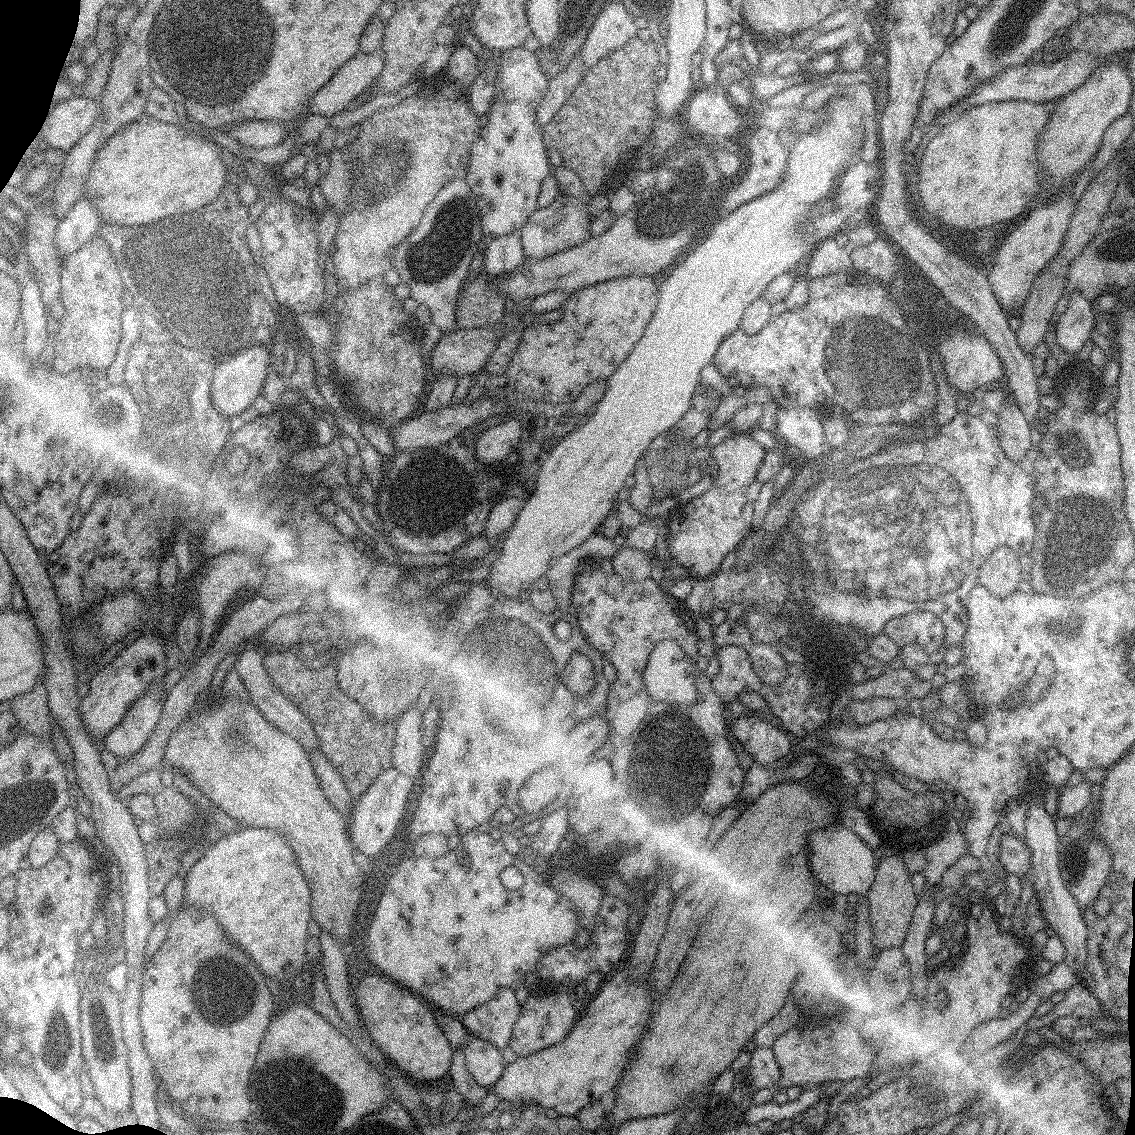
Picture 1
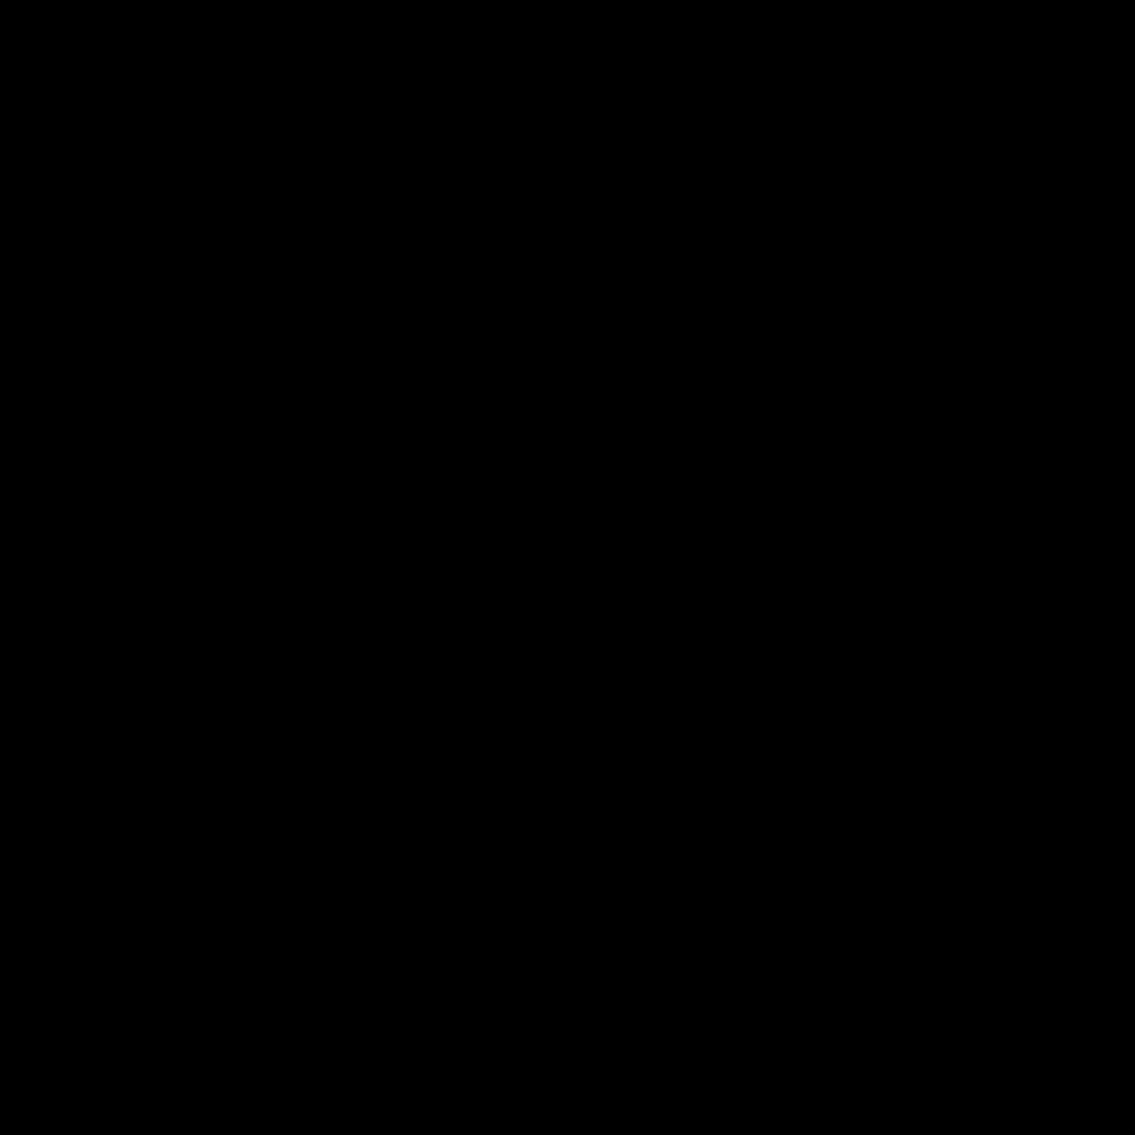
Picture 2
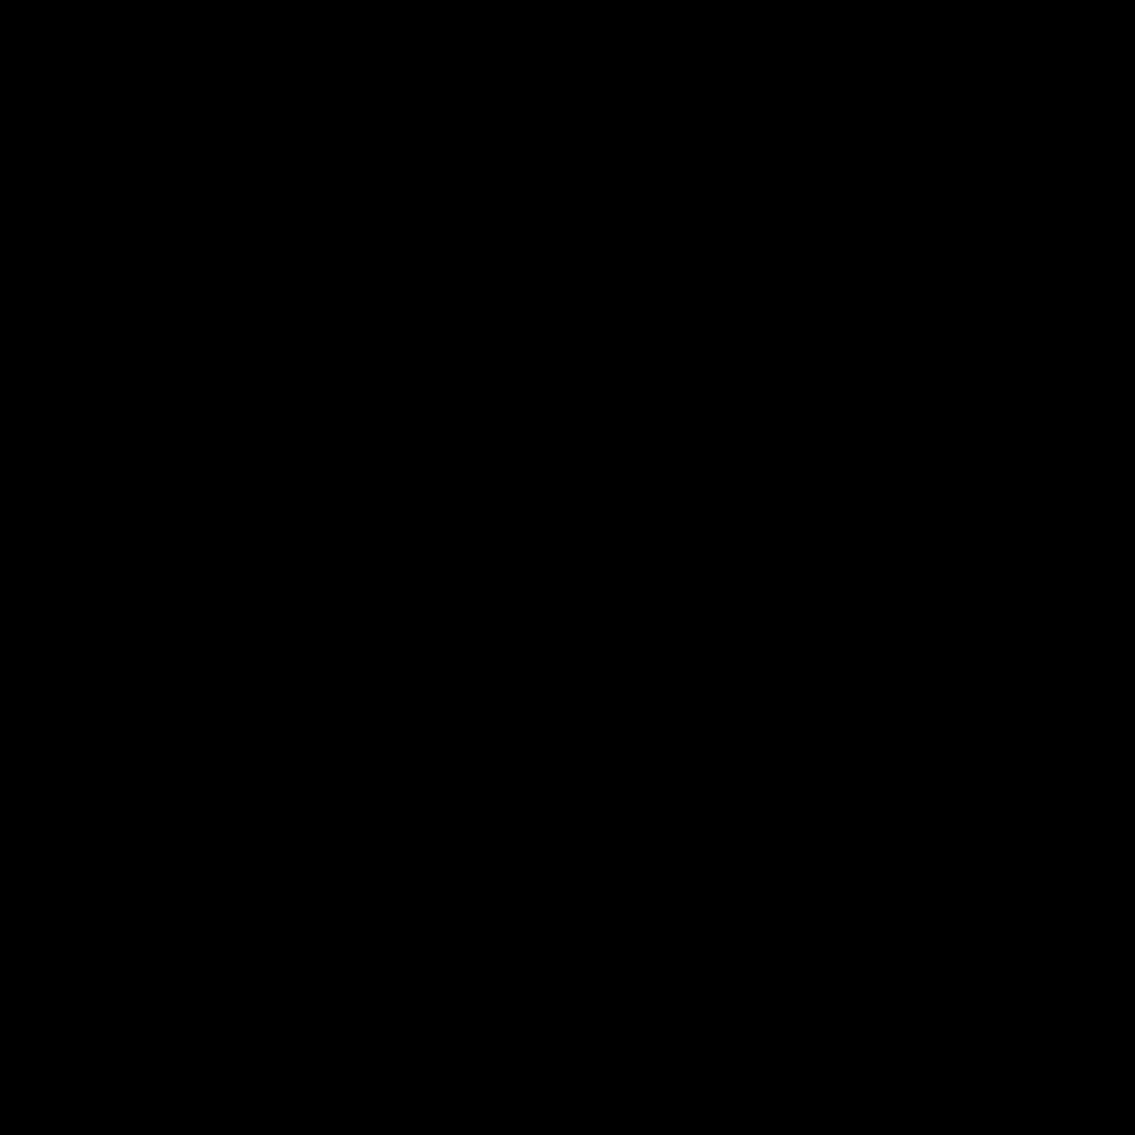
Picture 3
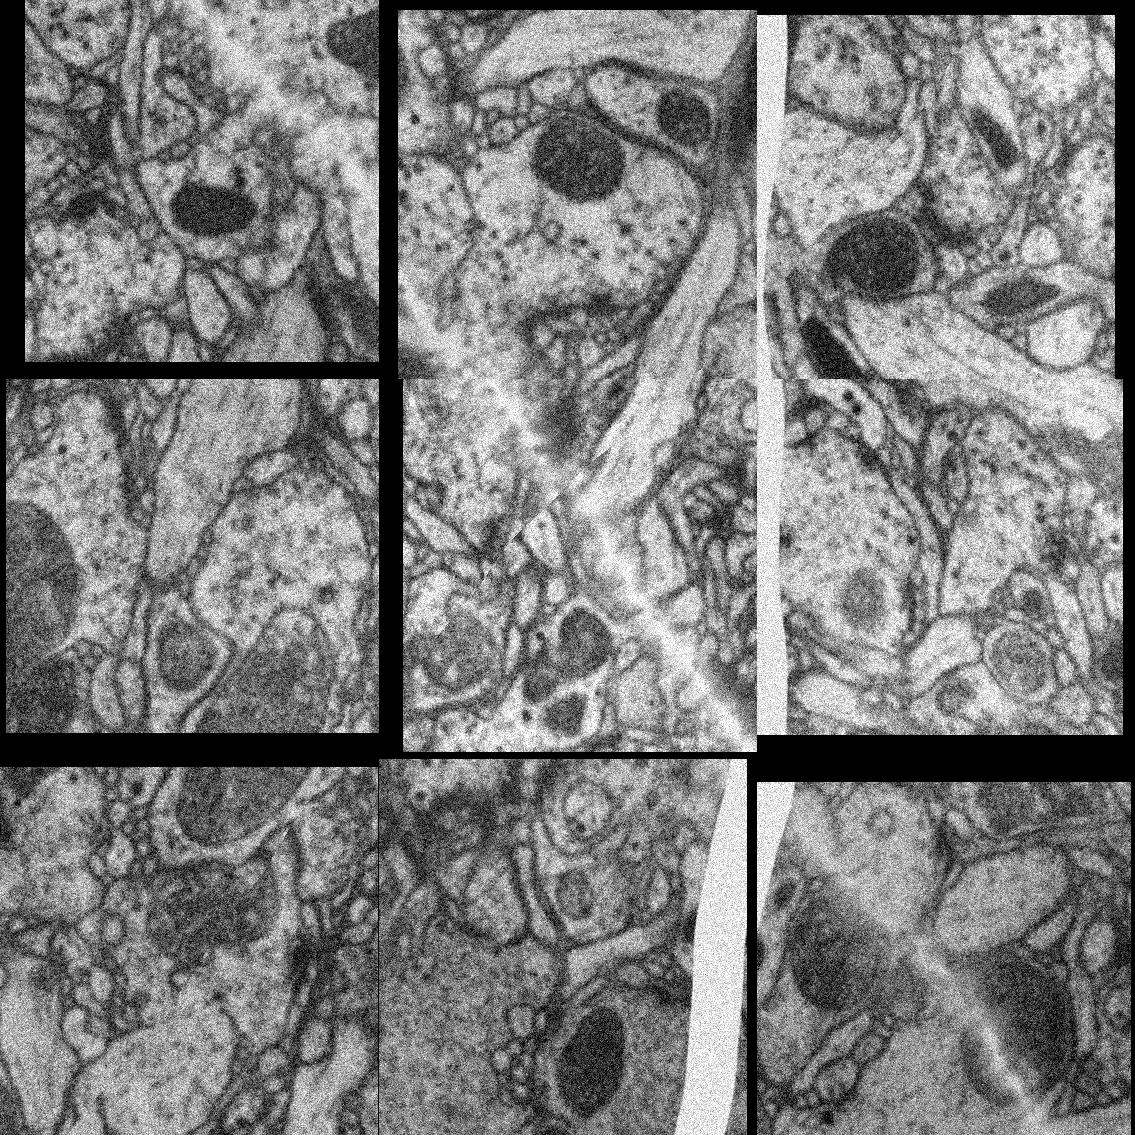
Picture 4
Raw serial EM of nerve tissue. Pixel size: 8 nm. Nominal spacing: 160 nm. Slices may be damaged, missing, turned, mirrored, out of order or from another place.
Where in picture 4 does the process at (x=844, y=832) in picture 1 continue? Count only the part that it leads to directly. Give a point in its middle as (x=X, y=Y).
(x=209, y=313)

